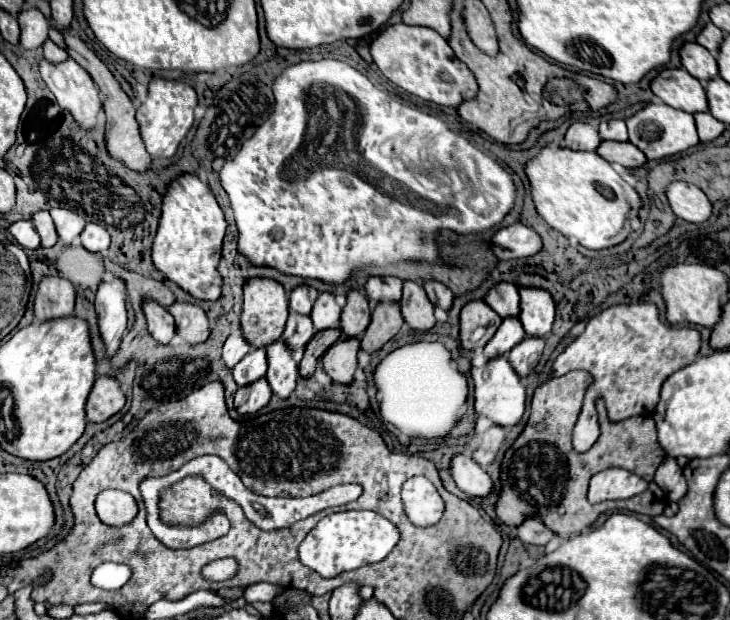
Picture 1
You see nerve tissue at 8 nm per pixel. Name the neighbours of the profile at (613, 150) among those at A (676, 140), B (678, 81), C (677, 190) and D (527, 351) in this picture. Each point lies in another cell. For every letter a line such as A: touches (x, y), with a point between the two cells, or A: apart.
A: touches (639, 149)
B: apart
C: apart
D: apart

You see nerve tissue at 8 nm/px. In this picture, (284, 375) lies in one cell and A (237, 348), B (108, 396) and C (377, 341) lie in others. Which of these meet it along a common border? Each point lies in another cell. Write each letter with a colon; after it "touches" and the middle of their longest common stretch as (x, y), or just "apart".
A: apart
B: apart
C: apart

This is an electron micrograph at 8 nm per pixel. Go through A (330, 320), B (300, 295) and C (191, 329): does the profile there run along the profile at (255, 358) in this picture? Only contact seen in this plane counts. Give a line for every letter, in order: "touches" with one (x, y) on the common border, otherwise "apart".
A: apart
B: apart
C: apart

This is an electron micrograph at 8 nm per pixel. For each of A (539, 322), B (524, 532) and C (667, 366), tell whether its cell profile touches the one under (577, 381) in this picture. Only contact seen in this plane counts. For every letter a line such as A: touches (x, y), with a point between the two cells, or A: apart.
A: apart
B: touches (541, 522)
C: touches (623, 419)

